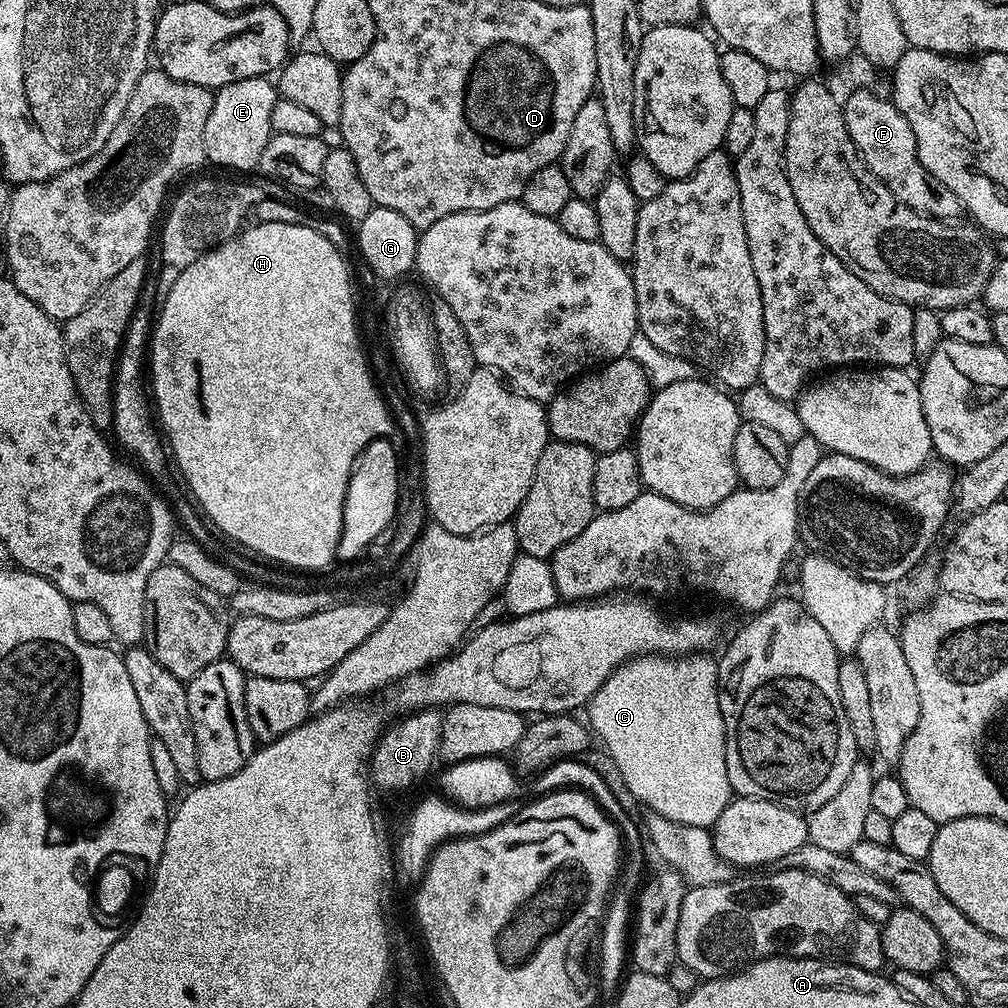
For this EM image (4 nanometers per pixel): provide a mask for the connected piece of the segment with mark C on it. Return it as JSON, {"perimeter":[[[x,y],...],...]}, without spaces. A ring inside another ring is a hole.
{"perimeter":[[[645,654],[633,656],[631,660],[625,660],[619,668],[612,671],[610,678],[606,678],[606,682],[602,682],[602,686],[592,695],[592,699],[586,705],[586,713],[588,712],[586,720],[591,731],[595,733],[598,740],[601,740],[599,743],[605,752],[608,752],[609,756],[614,758],[614,762],[618,764],[618,768],[621,770],[631,793],[634,794],[634,798],[645,809],[648,807],[649,813],[666,818],[670,822],[707,829],[711,829],[712,825],[715,824],[716,819],[720,817],[722,810],[733,795],[732,787],[728,781],[728,771],[726,770],[726,738],[724,737],[724,719],[718,702],[720,683],[718,682],[716,666],[717,661],[713,657],[711,660],[708,654],[685,654],[683,656]]]}

